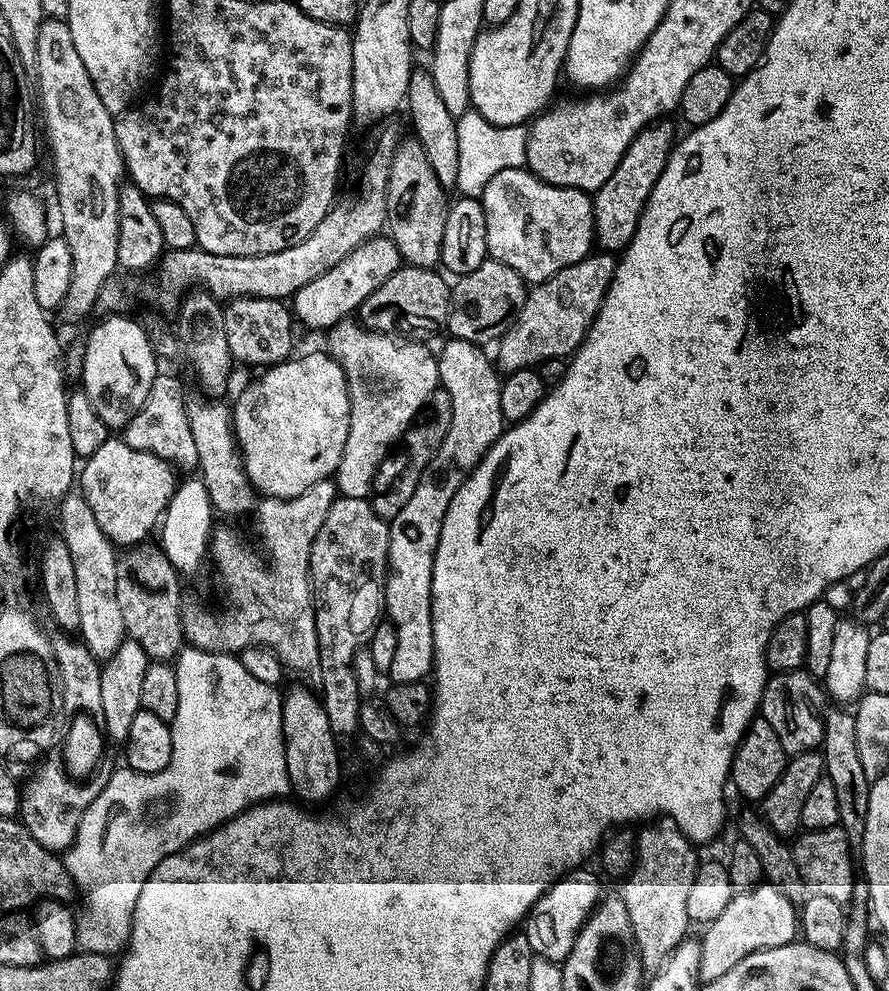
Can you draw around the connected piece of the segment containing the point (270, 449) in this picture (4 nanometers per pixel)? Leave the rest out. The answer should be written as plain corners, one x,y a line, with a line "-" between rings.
320,350
320,352
308,352
305,356
293,355
280,364
274,364
263,369
257,376
260,377
253,384
246,385
241,390
236,404
231,405
232,429
236,432
236,444
240,448
240,456
244,459
244,469
250,478
252,487
261,497
273,500
289,500
298,494
306,494
306,490
310,490
310,486
314,486
314,482
322,482
336,475
336,467
342,458
342,450
346,446
346,434
353,431
352,398
348,395
346,374
342,374
342,366
338,366
338,362
333,356
328,355
327,351

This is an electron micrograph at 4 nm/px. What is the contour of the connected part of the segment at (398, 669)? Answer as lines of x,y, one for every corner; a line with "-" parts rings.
455,338
445,339
436,356
436,365
440,375
439,387
450,398
450,422
438,450
430,462
420,471
414,494
406,501
406,506
388,525
388,565
384,575
384,612
386,620
392,624
397,634
394,662
386,674
392,684
423,681
431,673
434,658
434,628
432,626
432,575
434,574
434,554
438,550
438,538
442,534
442,522
446,510
458,492
458,486
478,466
478,462
488,452
500,433
506,427
506,421
500,405
501,373
481,345

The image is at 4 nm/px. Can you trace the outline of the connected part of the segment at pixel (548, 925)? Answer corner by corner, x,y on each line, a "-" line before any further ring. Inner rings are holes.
577,870
569,875
563,876
561,880
555,880
534,902
534,906
522,925
522,931
526,942
530,942
530,950
533,957
541,960
564,961
574,950
574,940
582,930
582,926
590,918
590,914
600,903
602,891
600,884
592,876
587,876
584,870

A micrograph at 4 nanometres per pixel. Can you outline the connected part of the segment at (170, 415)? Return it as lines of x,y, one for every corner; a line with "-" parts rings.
158,374
154,378
154,386
150,386
148,401
130,418
130,422
122,430
122,439
134,450
149,452
177,469
196,468
198,449
194,446
194,437
190,434
190,418
186,391
176,376

